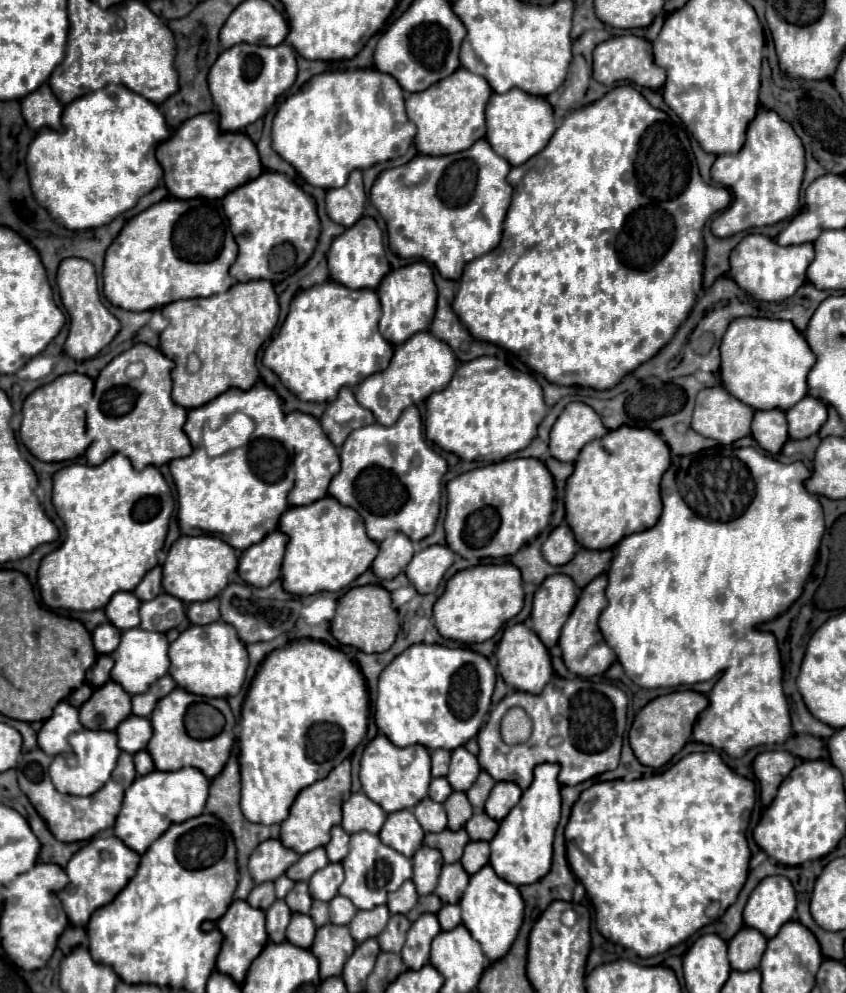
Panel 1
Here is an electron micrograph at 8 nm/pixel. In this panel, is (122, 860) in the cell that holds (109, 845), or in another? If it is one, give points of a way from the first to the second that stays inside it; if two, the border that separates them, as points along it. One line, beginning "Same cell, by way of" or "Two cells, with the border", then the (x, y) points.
Same cell, by way of (121, 858)

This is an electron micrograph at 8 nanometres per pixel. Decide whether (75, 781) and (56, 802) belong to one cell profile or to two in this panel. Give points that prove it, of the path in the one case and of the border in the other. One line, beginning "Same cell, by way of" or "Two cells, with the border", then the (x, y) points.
Two cells, with the border (54, 757), (49, 768), (49, 774), (54, 787), (63, 794), (89, 797), (108, 782), (121, 752)

